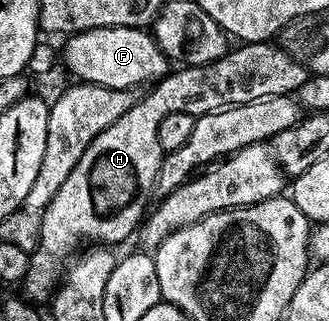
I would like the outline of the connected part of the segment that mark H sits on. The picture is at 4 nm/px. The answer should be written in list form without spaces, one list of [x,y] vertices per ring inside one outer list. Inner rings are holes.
[[[271,40],[239,44],[236,45],[236,50],[235,47],[228,49],[227,55],[221,60],[213,60],[209,64],[200,66],[184,65],[183,70],[172,69],[154,83],[148,89],[151,91],[148,94],[144,93],[139,101],[133,104],[133,108],[125,112],[125,116],[113,120],[109,128],[105,128],[92,140],[89,148],[85,148],[81,160],[77,160],[77,168],[69,172],[57,196],[53,196],[53,200],[49,200],[49,204],[41,212],[43,215],[41,236],[37,248],[30,251],[29,272],[23,277],[21,283],[22,289],[27,289],[26,297],[32,303],[50,303],[55,291],[59,289],[59,283],[73,255],[80,249],[79,242],[115,244],[111,242],[123,242],[130,234],[132,237],[138,231],[149,210],[147,201],[150,200],[151,194],[156,193],[159,169],[165,155],[161,148],[161,140],[157,140],[157,128],[161,128],[161,120],[165,120],[169,112],[189,112],[196,116],[211,114],[215,110],[249,104],[265,96],[294,95],[298,92],[301,84],[309,76],[309,71],[290,50],[279,44],[274,46],[275,44]]]

